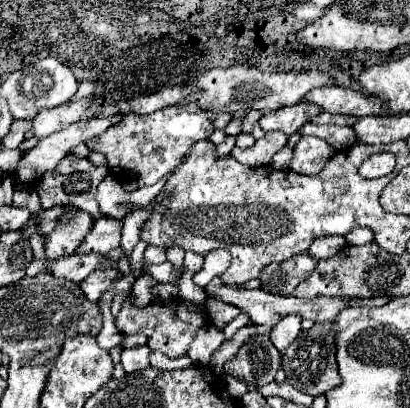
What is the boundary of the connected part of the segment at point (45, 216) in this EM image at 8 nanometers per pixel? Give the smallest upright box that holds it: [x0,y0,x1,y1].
[20,206,80,238]

